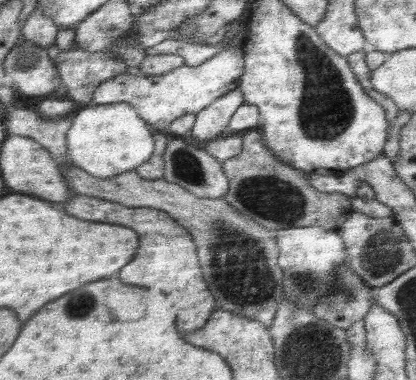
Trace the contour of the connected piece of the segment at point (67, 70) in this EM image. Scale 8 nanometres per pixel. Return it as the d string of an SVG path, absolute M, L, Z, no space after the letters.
M76 45L71 50L59 51L59 55L53 59L53 64L55 64L57 75L62 80L61 85L67 87L67 95L81 105L90 105L93 92L99 84L121 75L127 70L127 63L117 60L114 52L89 52L77 48Z

